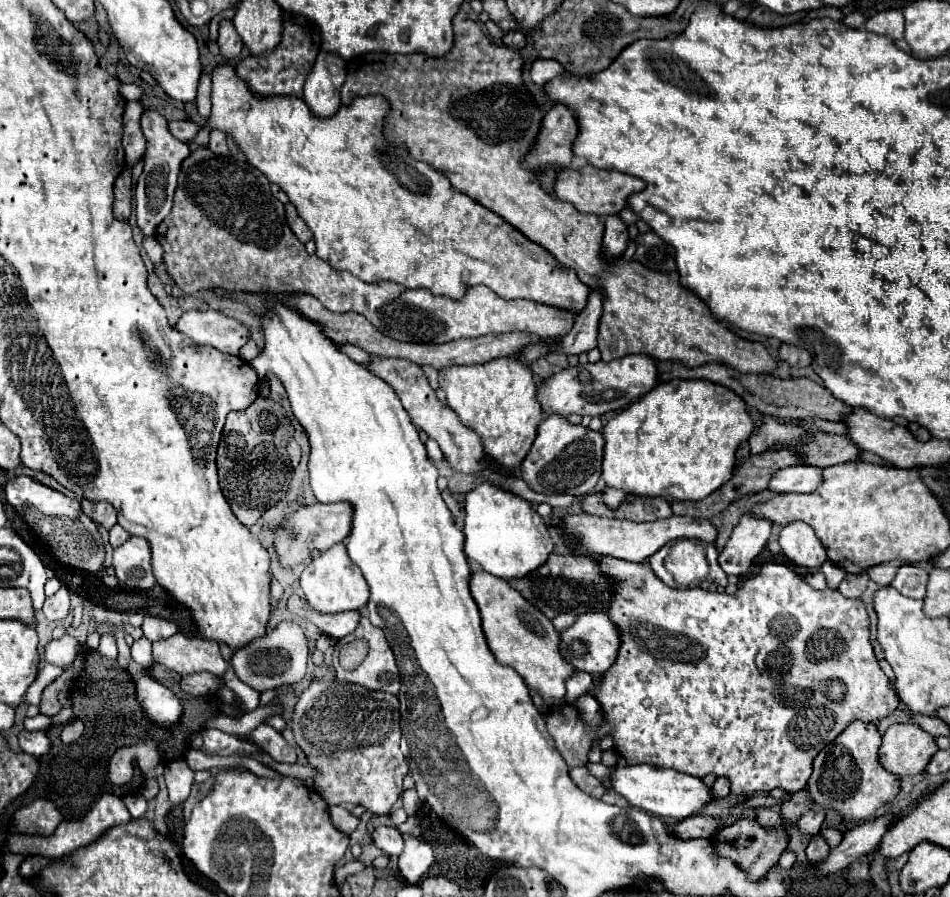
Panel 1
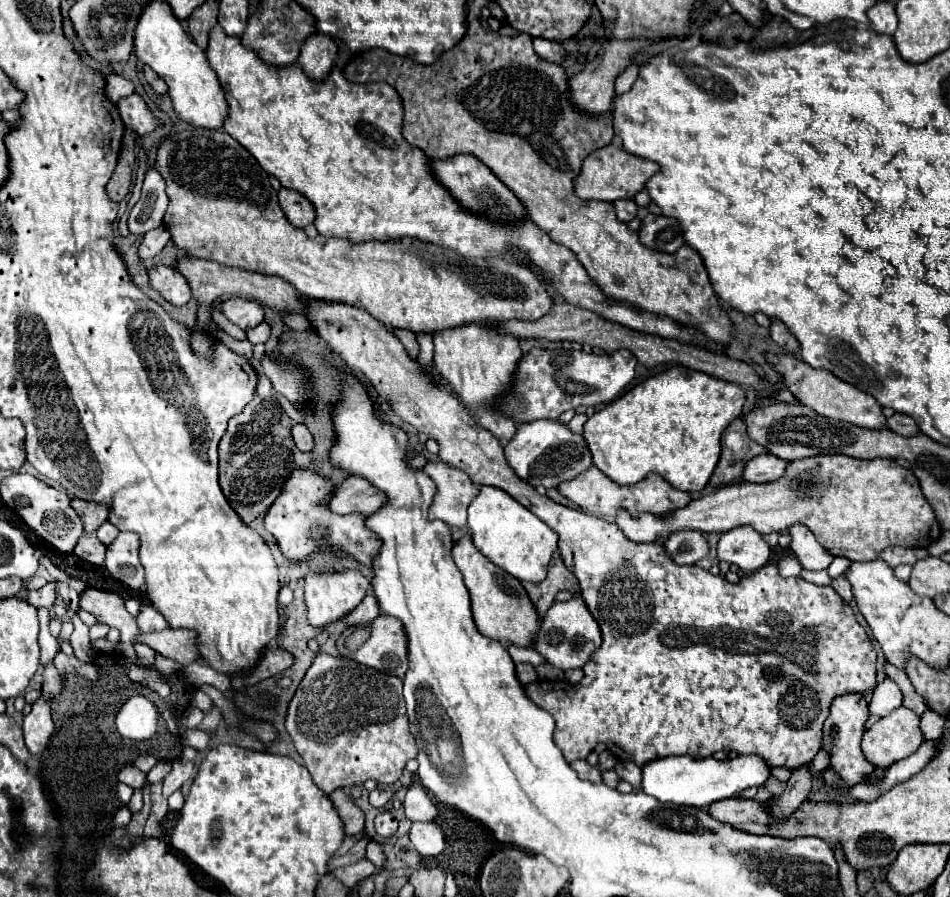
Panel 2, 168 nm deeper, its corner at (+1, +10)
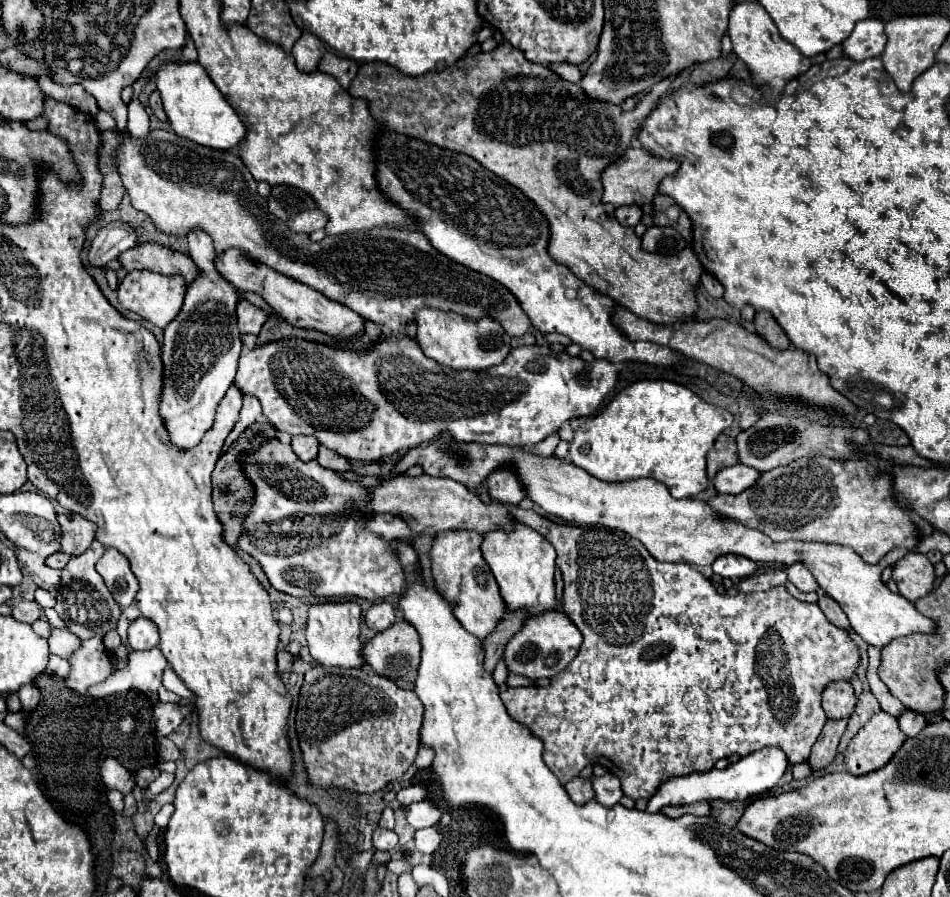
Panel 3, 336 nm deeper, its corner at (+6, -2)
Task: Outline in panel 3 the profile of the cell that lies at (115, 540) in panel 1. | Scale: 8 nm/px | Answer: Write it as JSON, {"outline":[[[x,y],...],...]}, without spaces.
{"outline":[[[92,541],[92,545],[82,555],[74,557],[74,561],[70,561],[66,569],[62,571],[62,585],[60,585],[58,603],[54,609],[66,621],[68,629],[80,639],[90,639],[94,635],[106,635],[108,631],[118,627],[120,607],[96,571],[96,561],[104,555],[104,551],[106,549],[100,541]]]}

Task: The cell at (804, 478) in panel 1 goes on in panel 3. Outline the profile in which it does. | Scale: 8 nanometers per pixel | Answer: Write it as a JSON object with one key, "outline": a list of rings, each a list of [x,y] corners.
{"outline":[[[732,465],[728,469],[722,469],[716,475],[714,487],[718,493],[732,493],[738,495],[746,489],[750,489],[760,479],[760,471],[752,469],[748,465]]]}

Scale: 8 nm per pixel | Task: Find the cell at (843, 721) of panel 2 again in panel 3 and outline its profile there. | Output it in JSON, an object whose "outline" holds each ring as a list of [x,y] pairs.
{"outline":[[[838,681],[836,685],[828,685],[822,693],[822,707],[830,721],[850,719],[856,709],[856,695],[850,683]]]}

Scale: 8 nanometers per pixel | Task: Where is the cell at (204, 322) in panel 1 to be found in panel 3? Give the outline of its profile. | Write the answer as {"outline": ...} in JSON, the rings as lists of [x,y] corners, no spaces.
{"outline":[[[240,301],[238,307],[236,307],[236,321],[238,321],[240,335],[244,335],[244,333],[258,335],[260,329],[262,329],[262,325],[264,325],[264,321],[266,321],[266,317],[268,315],[262,309],[254,307],[248,301]]]}

